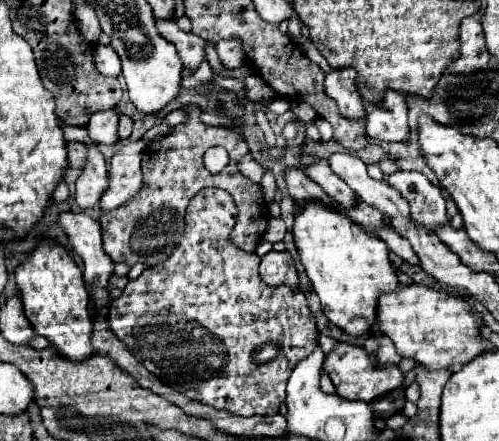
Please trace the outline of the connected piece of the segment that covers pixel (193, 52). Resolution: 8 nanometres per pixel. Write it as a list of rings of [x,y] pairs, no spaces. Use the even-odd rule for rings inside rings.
[[[155,18],[155,26],[165,40],[175,44],[185,68],[199,68],[201,60],[205,58],[205,40],[203,38],[199,38],[191,32],[179,30],[179,26],[173,20],[159,22],[159,18]]]

